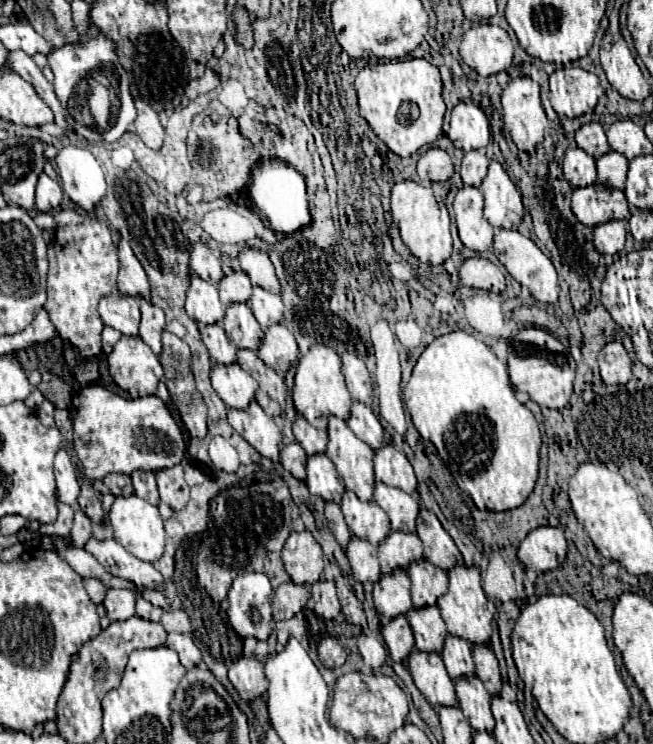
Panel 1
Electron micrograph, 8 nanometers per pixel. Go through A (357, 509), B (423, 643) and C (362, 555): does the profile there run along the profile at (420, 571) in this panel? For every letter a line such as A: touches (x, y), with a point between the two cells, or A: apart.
A: apart
B: touches (424, 606)
C: apart

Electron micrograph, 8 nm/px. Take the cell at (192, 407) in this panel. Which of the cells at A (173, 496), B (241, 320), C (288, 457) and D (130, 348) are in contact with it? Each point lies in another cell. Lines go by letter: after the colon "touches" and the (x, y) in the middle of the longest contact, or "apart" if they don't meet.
A: apart
B: apart
C: apart
D: touches (162, 369)

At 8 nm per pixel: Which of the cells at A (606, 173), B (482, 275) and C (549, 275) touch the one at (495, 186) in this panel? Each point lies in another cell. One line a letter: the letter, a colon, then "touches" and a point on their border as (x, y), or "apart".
A: apart
B: apart
C: touches (506, 228)

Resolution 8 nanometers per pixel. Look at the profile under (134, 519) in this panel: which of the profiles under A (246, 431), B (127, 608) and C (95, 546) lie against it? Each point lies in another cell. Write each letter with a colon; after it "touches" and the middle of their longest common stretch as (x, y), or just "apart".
A: apart
B: apart
C: touches (130, 553)

